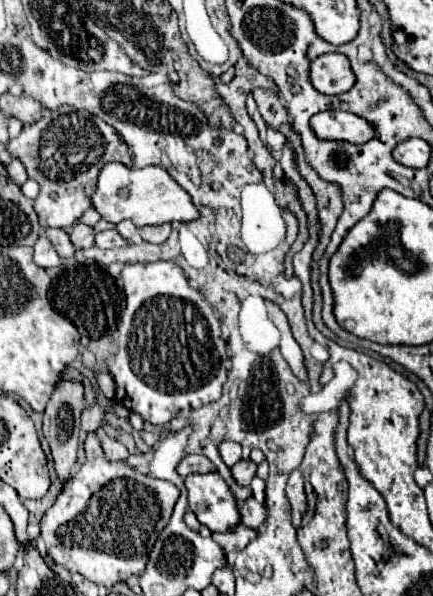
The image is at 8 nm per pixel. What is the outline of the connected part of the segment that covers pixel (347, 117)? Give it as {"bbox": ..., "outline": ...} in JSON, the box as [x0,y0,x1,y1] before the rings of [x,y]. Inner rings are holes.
{"bbox":[310,110,374,144],"outline":[[[326,110],[318,112],[310,120],[312,130],[322,140],[344,140],[350,144],[366,144],[374,138],[374,124],[368,120],[344,112],[344,110]]]}

